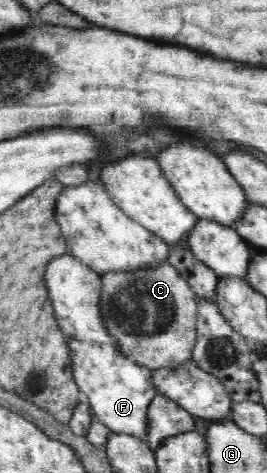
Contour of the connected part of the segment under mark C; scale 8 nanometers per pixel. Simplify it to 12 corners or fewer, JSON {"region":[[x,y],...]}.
{"region":[[174,266],[106,272],[118,352],[192,359],[199,299]]}

